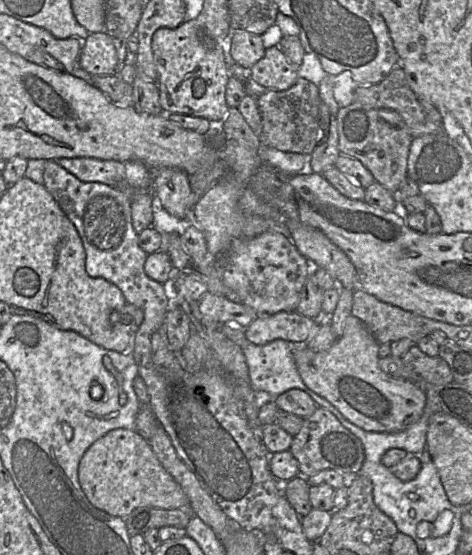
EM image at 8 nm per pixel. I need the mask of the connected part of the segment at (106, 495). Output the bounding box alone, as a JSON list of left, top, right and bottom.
[78,429,190,518]

